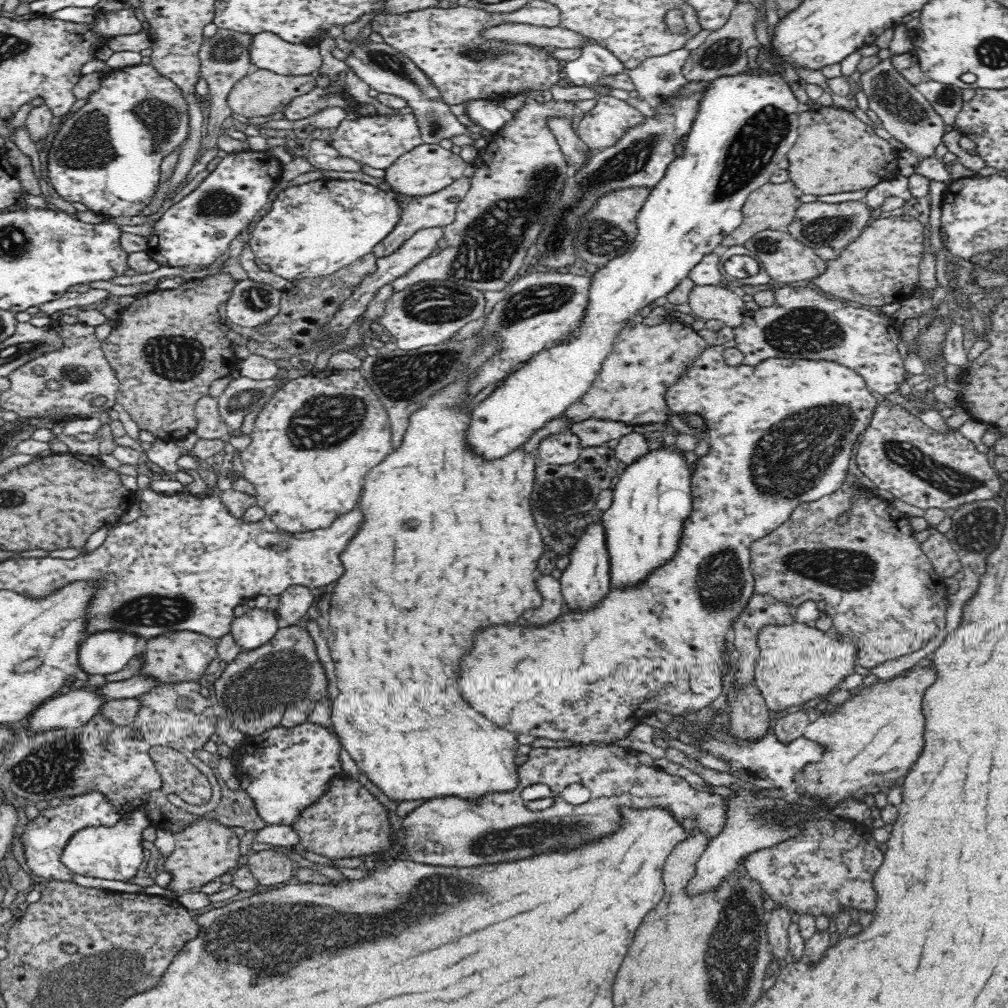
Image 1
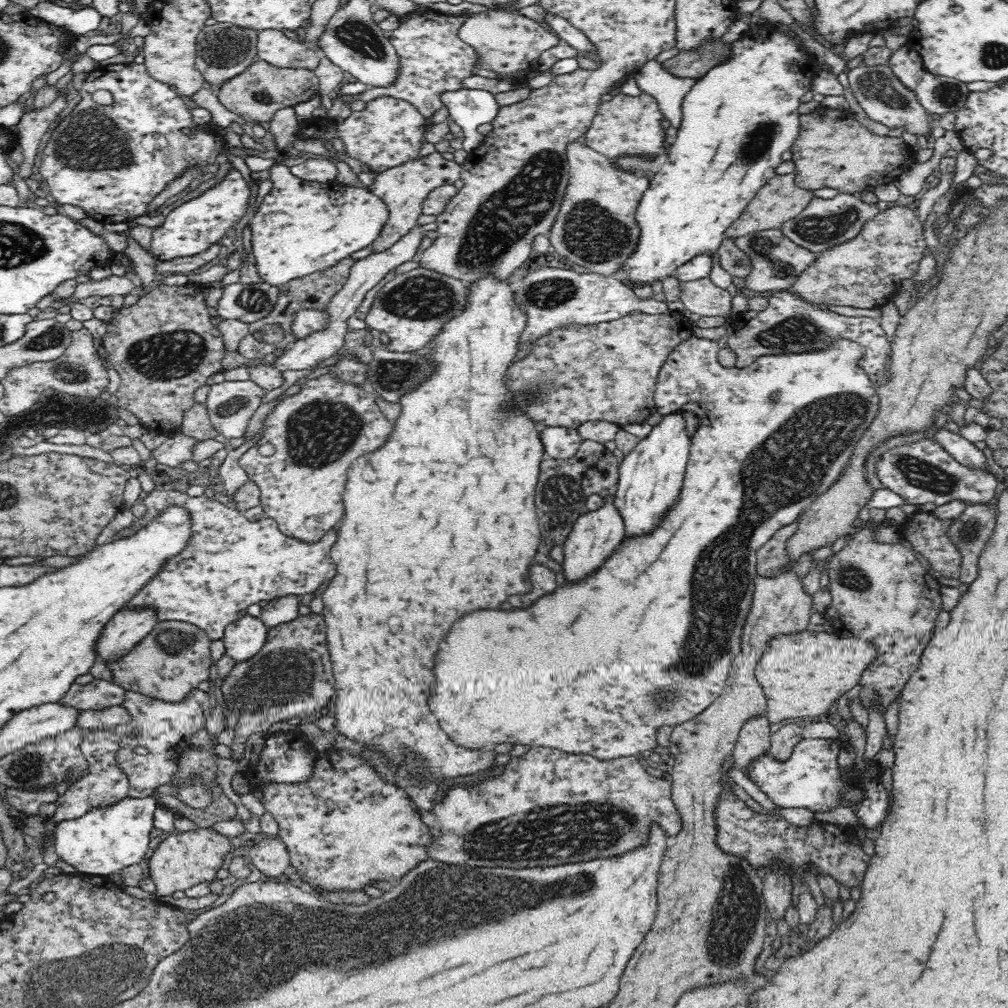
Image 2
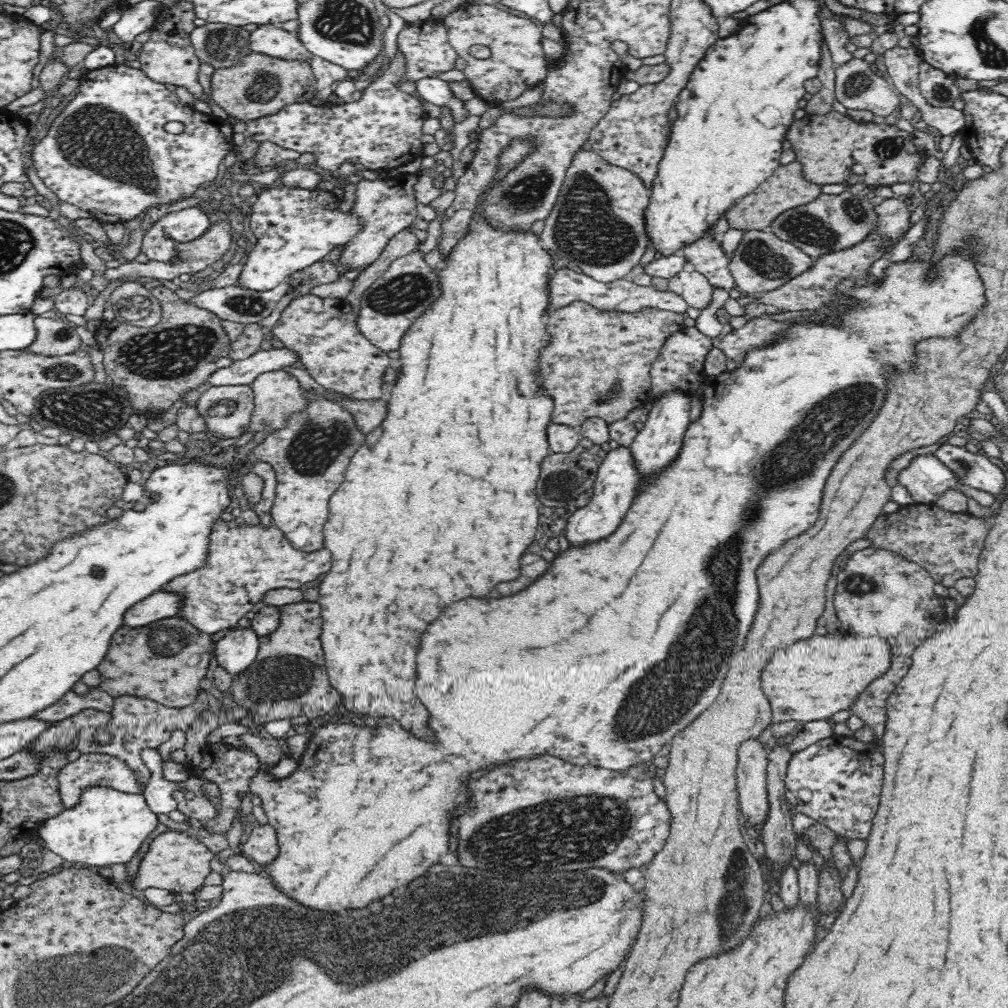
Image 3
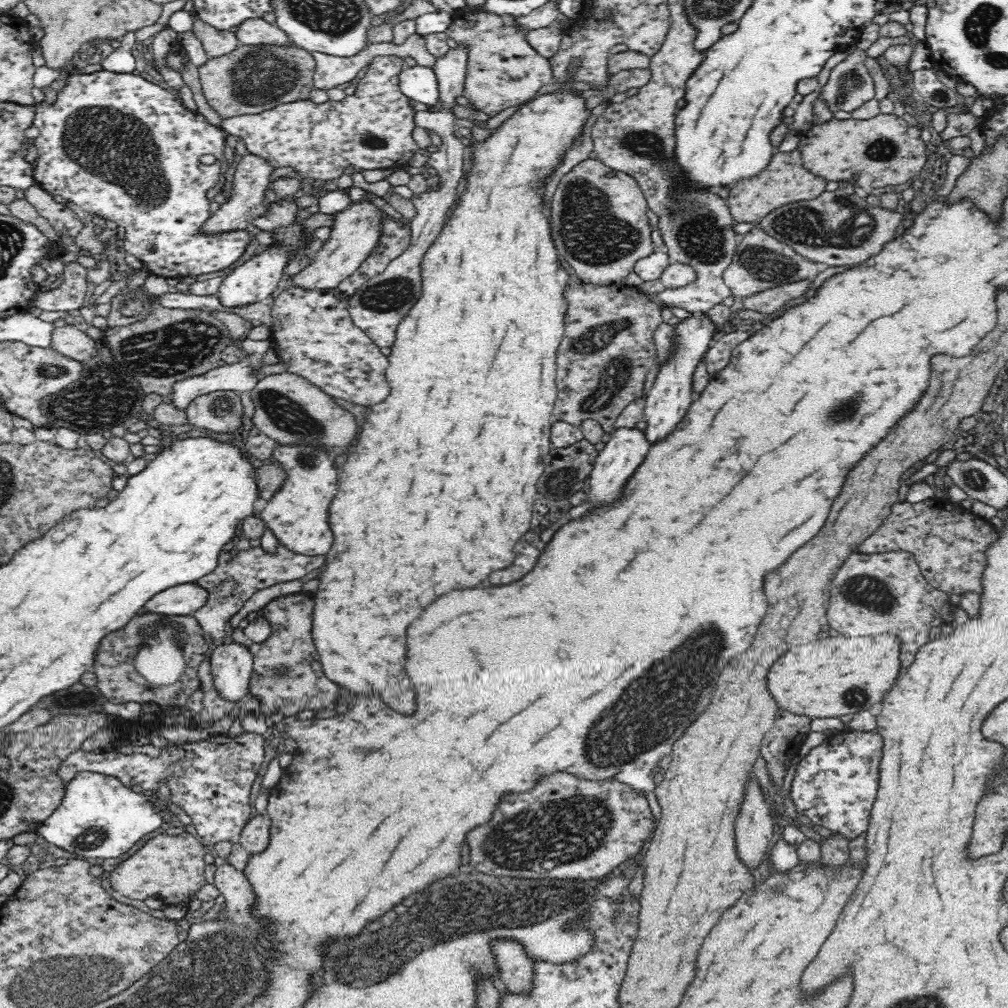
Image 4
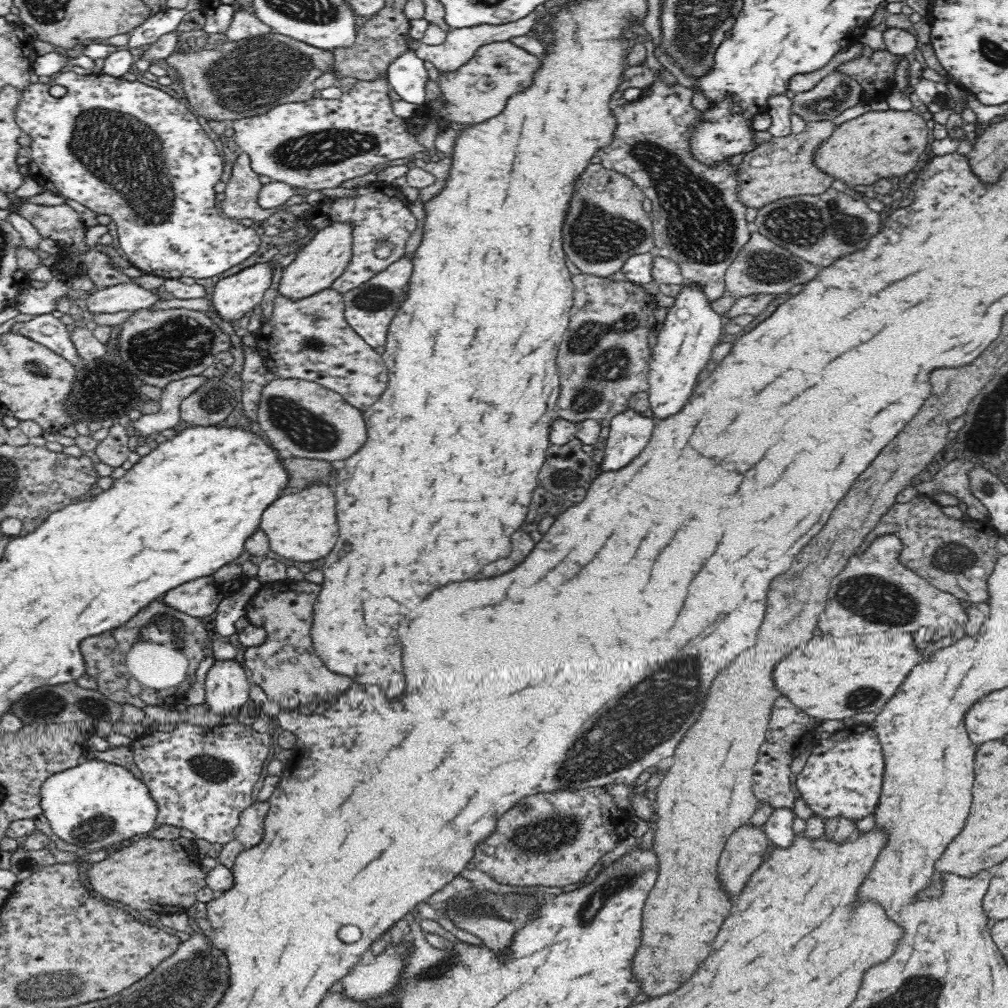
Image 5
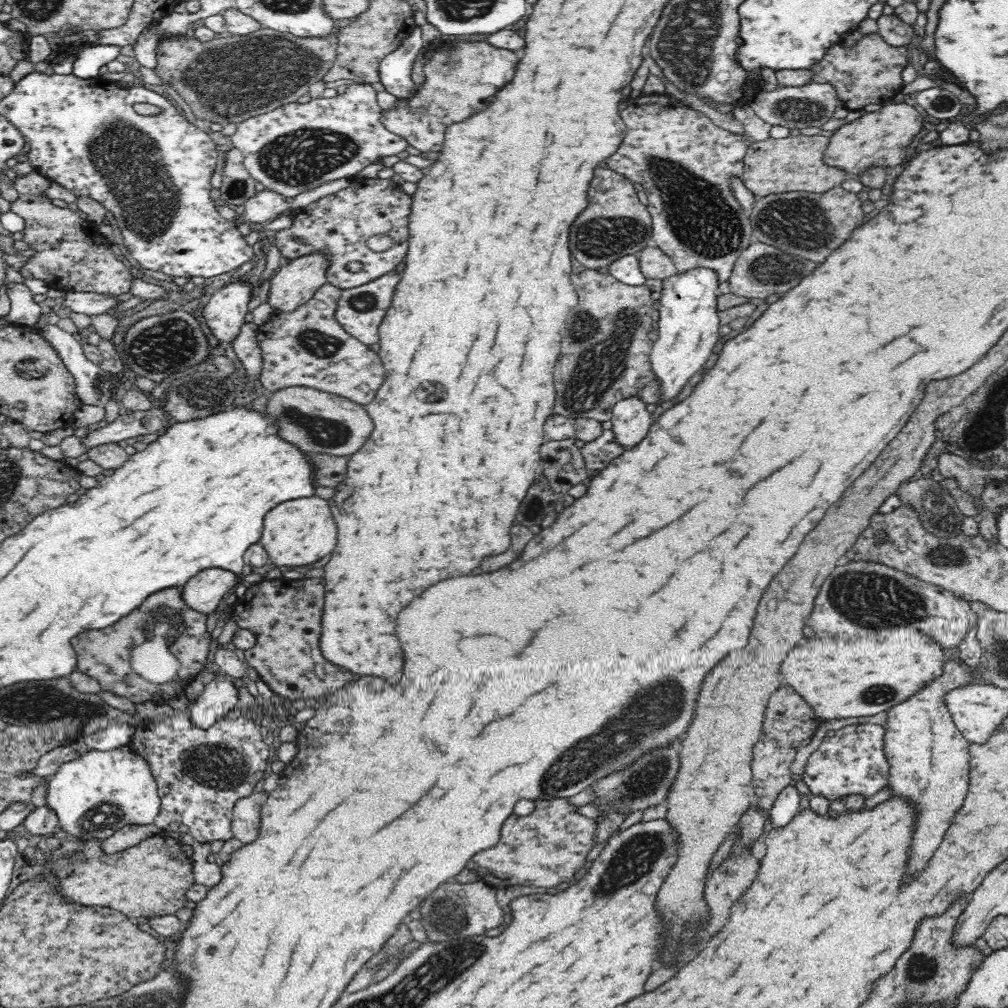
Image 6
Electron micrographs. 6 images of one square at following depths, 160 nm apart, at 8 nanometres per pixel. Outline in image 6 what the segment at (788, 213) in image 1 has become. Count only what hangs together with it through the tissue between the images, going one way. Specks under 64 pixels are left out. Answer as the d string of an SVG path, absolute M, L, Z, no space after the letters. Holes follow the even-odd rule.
M798 135L786 138L768 137L763 141L755 141L746 151L744 170L741 179L748 190L756 197L774 194L776 192L826 192L840 186L849 175L841 168L828 166L823 160L823 154L828 146L829 138L823 135Z

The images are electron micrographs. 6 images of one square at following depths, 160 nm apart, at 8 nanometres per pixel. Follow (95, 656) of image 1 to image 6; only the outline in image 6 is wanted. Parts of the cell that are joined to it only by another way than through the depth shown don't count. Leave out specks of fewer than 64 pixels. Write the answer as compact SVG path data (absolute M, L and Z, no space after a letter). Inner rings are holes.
M208 568L190 578L180 589L184 596L184 603L190 609L207 615L208 612L218 609L224 594L233 588L236 589L240 584L245 587L250 586L242 576L231 570Z

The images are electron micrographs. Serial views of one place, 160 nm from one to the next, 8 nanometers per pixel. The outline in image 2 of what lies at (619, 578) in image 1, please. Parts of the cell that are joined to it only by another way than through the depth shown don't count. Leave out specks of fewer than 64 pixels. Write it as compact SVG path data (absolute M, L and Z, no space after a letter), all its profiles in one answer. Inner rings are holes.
M668 412L662 414L662 419L658 424L652 426L650 433L638 440L636 446L632 448L628 455L619 464L619 481L613 492L613 501L622 515L627 536L632 534L640 534L640 532L650 532L652 528L656 528L662 520L662 514L668 512L668 508L674 506L680 488L682 488L682 480L684 480L684 468L688 464L688 454L690 452L690 436L686 431L686 419L681 412Z

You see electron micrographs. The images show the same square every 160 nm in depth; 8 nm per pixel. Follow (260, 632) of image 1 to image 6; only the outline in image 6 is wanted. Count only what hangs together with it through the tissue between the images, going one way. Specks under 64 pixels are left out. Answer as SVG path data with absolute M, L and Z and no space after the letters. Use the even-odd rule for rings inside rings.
M213 669L208 684L190 706L189 717L192 725L206 730L216 721L226 718L232 709L237 709L236 686L217 669Z

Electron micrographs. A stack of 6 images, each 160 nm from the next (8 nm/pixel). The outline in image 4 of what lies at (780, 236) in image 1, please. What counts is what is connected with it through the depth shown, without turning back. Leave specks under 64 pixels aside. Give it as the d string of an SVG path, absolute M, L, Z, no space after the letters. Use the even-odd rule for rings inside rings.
M754 227L736 245L733 261L730 266L726 267L723 279L726 286L730 287L730 294L739 301L761 290L787 285L798 282L798 280L808 280L808 278L812 280L822 270L826 270L826 265L804 258L786 243L782 243L766 234L766 231Z

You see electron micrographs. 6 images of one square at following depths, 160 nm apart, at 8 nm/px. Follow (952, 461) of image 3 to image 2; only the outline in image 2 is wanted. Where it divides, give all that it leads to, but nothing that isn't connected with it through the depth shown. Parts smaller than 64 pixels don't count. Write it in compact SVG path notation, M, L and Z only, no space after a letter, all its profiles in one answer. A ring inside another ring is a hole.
M942 429L933 438L955 462L972 469L988 471L984 453L962 435Z

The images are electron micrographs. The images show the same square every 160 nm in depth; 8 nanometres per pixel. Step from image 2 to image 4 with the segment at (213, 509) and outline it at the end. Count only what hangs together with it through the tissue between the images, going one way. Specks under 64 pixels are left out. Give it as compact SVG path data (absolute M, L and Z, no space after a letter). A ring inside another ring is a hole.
M278 544L277 552L274 555L266 552L264 546L244 551L234 550L226 554L221 552L216 568L208 576L203 576L195 582L207 590L208 602L193 616L198 619L200 626L211 636L211 642L214 646L224 645L226 622L242 608L254 592L278 584L278 582L301 579L306 574L314 572L316 568L320 568L322 564L324 564L324 556L310 558L304 554L294 553L282 544Z

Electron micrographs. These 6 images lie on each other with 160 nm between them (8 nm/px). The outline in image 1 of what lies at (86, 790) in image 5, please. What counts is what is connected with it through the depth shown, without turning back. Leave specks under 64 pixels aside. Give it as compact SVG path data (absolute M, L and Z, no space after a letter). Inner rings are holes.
M144 808L122 815L121 820L114 826L87 826L78 830L66 843L60 854L60 861L72 873L90 878L126 882L128 878L137 876L139 873L140 865L144 860L143 832L150 826L151 821Z

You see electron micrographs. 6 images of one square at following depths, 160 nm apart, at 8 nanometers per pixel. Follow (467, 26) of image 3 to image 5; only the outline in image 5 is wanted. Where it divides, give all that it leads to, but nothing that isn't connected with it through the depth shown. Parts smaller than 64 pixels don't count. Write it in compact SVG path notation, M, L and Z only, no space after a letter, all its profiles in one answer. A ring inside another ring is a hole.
M510 41L491 42L478 47L474 56L457 70L438 70L436 83L441 95L436 102L441 102L440 108L433 109L431 102L418 105L418 110L413 116L405 120L406 131L417 138L430 120L436 121L439 129L449 128L453 123L470 125L474 122L485 122L504 110L508 98L532 84L532 74L536 68L538 57Z

